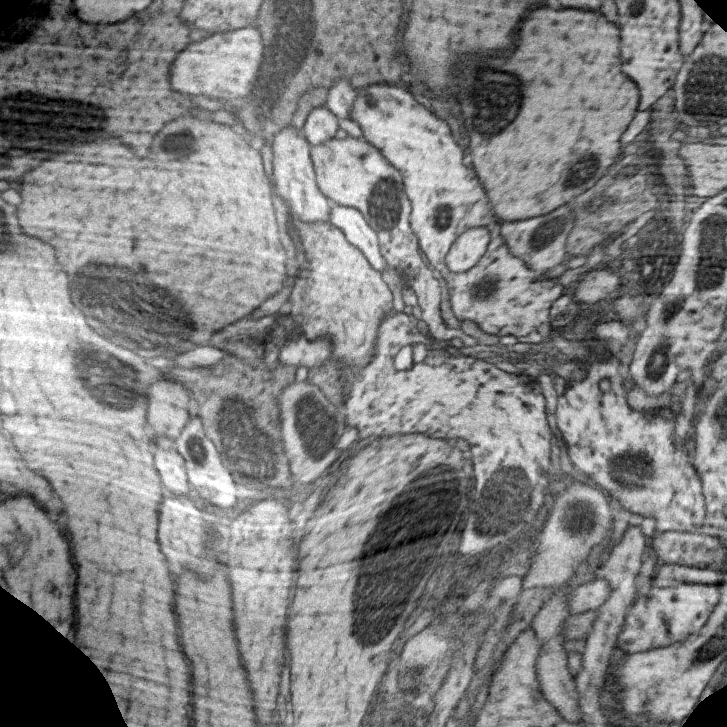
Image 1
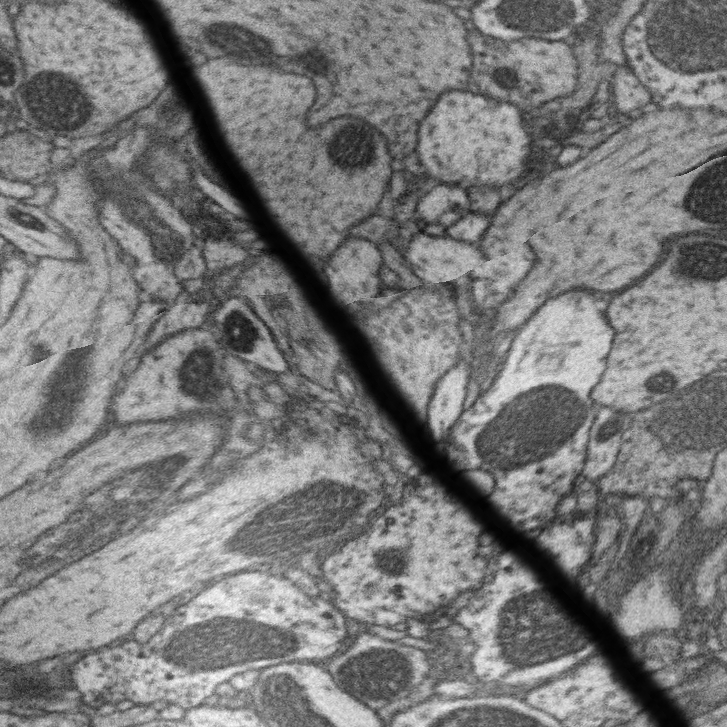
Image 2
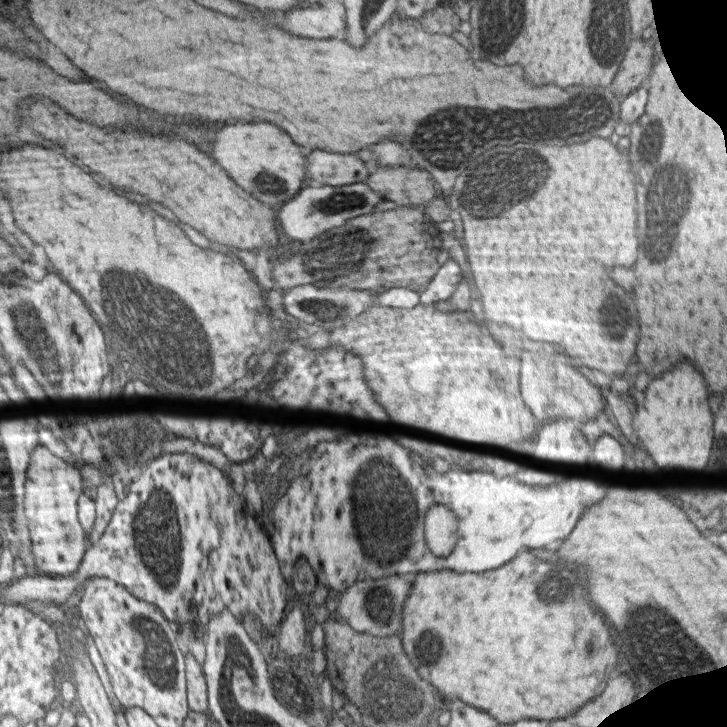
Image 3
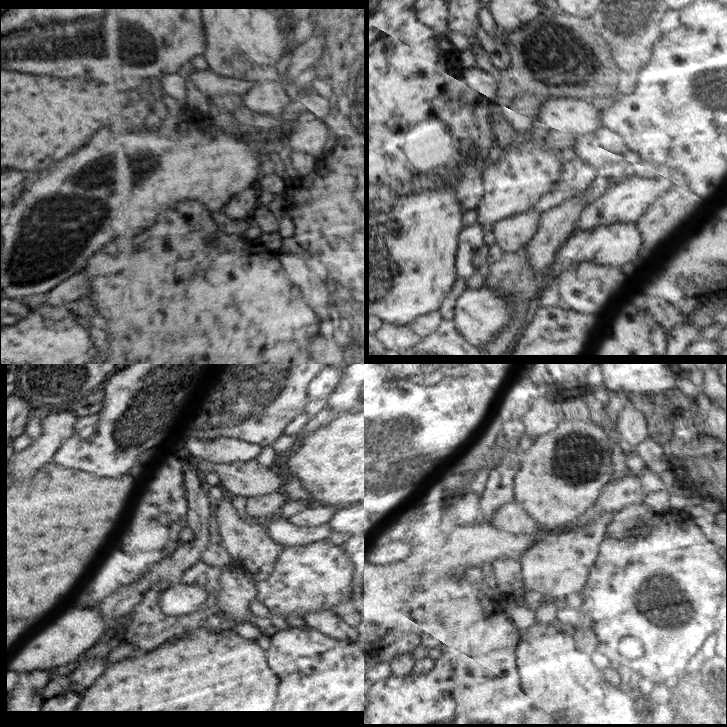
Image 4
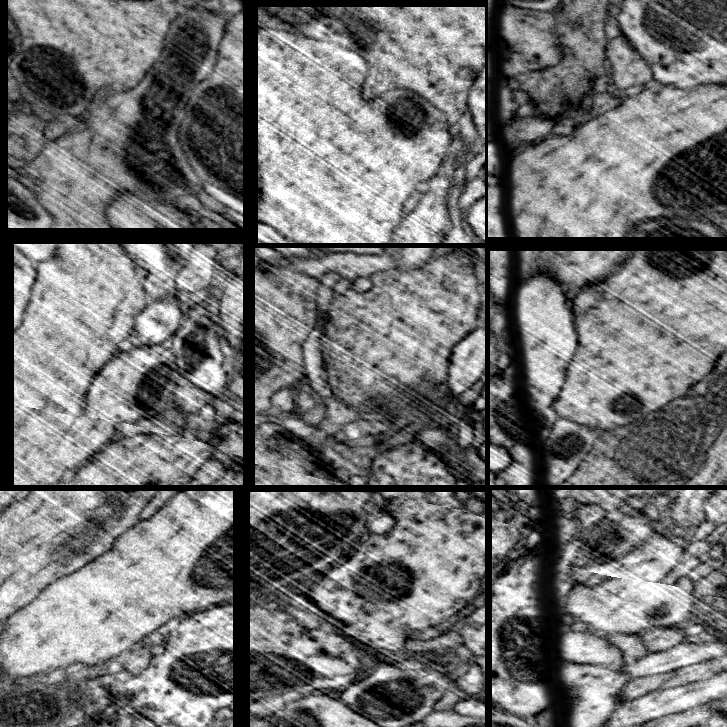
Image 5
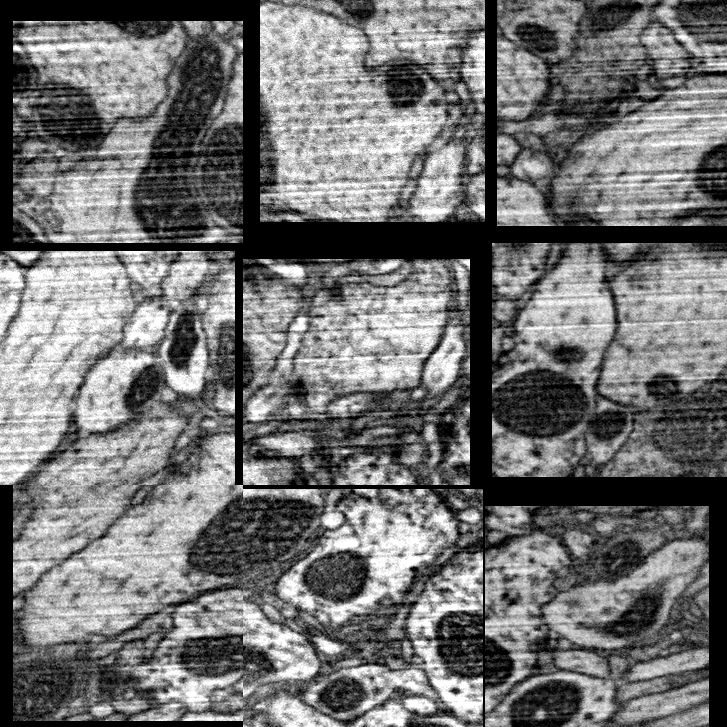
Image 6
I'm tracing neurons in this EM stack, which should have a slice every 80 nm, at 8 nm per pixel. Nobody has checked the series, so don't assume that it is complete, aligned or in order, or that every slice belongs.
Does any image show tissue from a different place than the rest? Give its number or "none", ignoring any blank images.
4

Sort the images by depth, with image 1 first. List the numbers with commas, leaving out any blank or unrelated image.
1, 3, 6, 5, 2

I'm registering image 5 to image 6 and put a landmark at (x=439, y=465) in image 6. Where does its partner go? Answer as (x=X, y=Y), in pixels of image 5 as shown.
(x=476, y=448)

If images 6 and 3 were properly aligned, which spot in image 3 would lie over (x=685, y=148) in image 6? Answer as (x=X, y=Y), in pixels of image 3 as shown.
(x=658, y=576)

